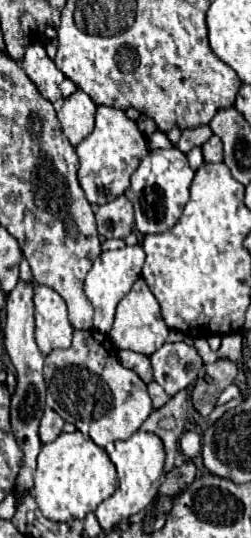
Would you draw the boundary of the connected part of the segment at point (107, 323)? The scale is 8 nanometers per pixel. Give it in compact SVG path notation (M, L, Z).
M139 244L135 246L125 246L121 250L109 250L109 252L101 252L95 262L91 272L85 278L85 294L91 300L93 308L95 308L95 330L107 334L113 326L113 316L115 316L115 308L119 304L119 300L131 290L133 282L141 276L141 268L145 262L145 252Z

